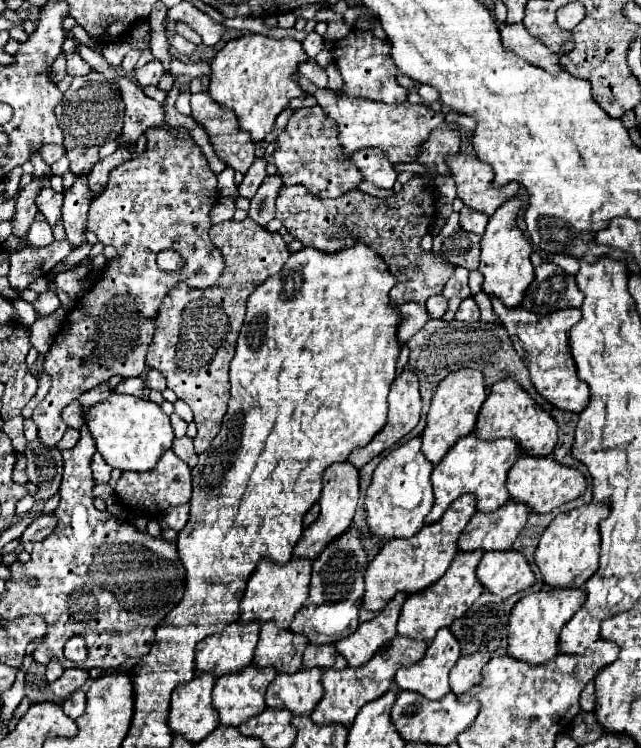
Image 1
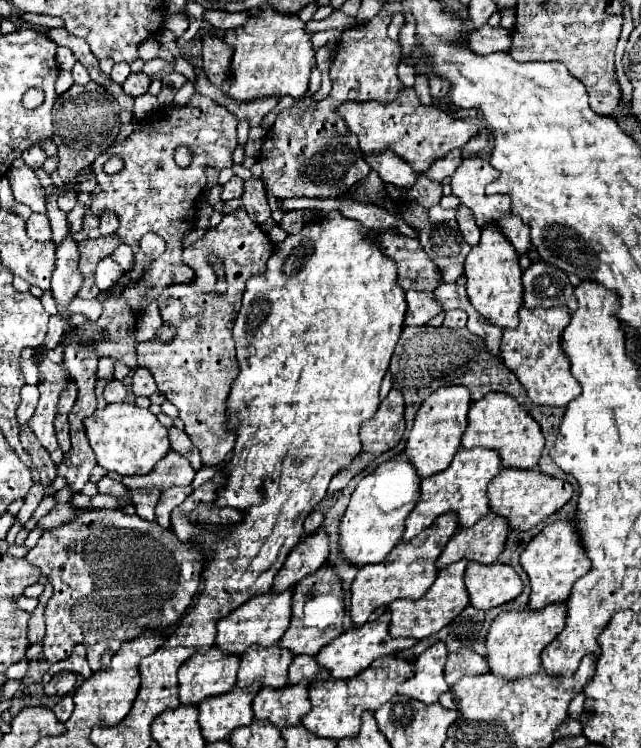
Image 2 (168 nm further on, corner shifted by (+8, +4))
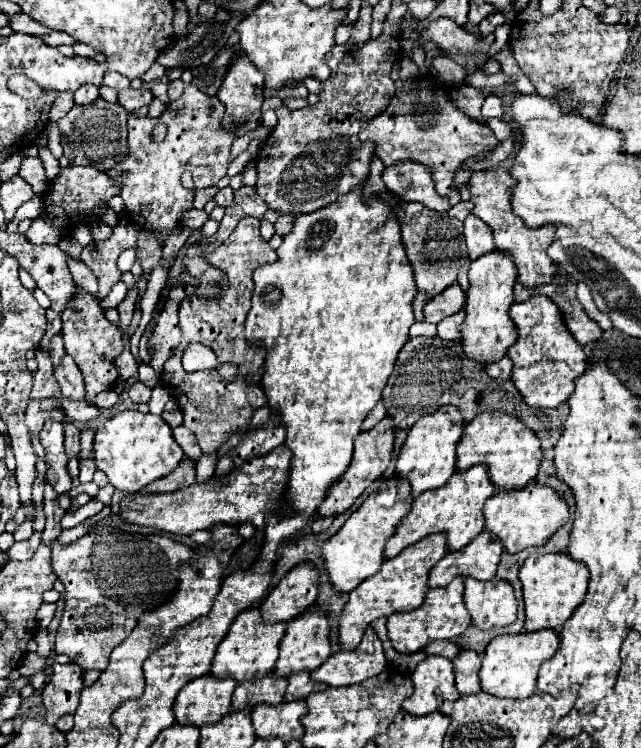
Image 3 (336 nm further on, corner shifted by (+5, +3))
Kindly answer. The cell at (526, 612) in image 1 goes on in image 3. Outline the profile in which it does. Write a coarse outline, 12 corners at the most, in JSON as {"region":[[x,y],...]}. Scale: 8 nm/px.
{"region":[[552,629],[500,635],[484,653],[480,687],[502,699],[536,691]]}

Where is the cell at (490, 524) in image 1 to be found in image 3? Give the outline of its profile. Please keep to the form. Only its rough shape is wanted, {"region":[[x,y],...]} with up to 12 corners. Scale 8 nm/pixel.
{"region":[[488,531],[430,571],[428,587],[454,577],[490,581],[502,543]]}

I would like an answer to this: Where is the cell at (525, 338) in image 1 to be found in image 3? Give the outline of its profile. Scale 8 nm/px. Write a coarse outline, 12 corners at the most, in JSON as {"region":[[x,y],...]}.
{"region":[[512,305],[510,379],[530,407],[558,407],[586,369],[560,309]]}

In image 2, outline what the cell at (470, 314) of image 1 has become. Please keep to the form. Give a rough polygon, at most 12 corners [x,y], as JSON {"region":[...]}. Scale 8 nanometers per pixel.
{"region":[[463,310],[445,312],[443,326],[463,328],[467,314]]}

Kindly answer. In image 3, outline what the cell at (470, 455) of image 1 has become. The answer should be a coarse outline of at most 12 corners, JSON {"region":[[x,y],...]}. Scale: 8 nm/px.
{"region":[[486,467],[456,471],[414,499],[384,559],[432,533],[450,551],[484,531]]}

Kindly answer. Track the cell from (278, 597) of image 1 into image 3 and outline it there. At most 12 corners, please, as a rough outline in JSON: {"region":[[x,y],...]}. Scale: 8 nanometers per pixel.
{"region":[[242,611],[210,675],[244,681],[274,669],[286,625]]}

